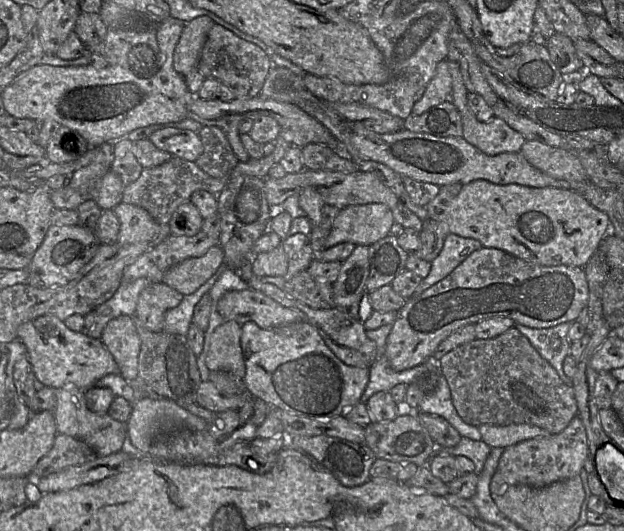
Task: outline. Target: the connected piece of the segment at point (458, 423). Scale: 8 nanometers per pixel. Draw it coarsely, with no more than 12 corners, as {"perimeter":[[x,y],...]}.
{"perimeter":[[441,378],[418,410],[445,418],[461,435],[481,440],[478,427],[457,413],[450,387]]}

